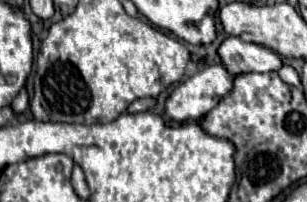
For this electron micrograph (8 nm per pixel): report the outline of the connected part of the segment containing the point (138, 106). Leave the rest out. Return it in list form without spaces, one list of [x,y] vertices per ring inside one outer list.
[[[140,98],[128,106],[128,112],[144,112],[156,106],[156,98]]]

